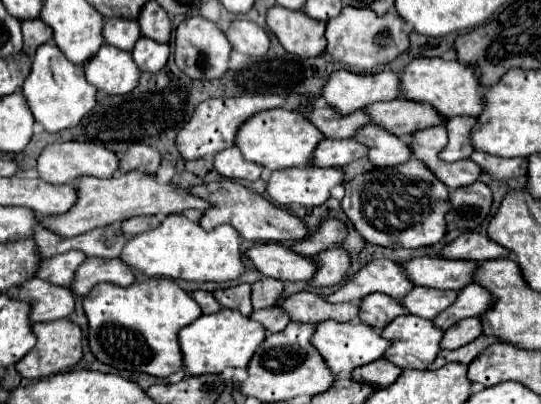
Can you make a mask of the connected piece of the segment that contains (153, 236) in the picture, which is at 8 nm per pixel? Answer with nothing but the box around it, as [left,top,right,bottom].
[121,214,245,282]

